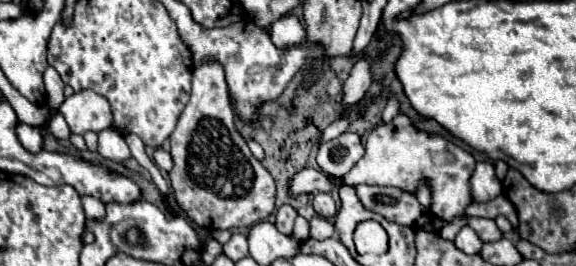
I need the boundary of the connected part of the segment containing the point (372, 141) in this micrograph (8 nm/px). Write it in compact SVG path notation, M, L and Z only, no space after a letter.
M399 113L391 123L381 123L367 135L365 155L355 163L355 169L351 169L347 177L327 179L321 171L305 167L289 179L289 195L297 197L303 193L331 191L331 187L339 187L343 183L353 187L361 183L391 185L415 193L417 183L421 181L421 177L425 177L431 183L431 195L433 195L431 213L443 221L449 221L457 215L463 215L463 209L467 209L467 205L473 203L469 187L473 167L475 159L469 151L465 151L463 147L455 145L453 141L441 135L429 135L427 131L417 131L411 117L407 113Z

